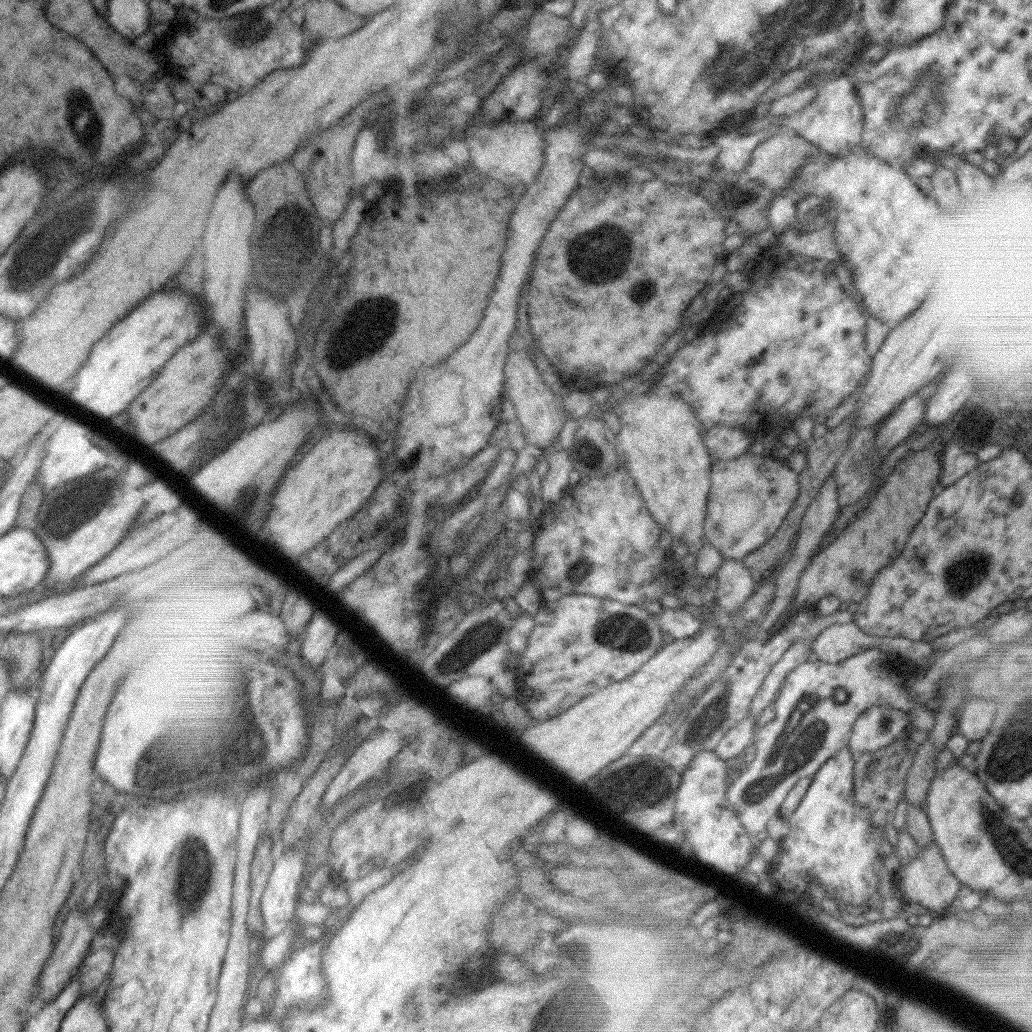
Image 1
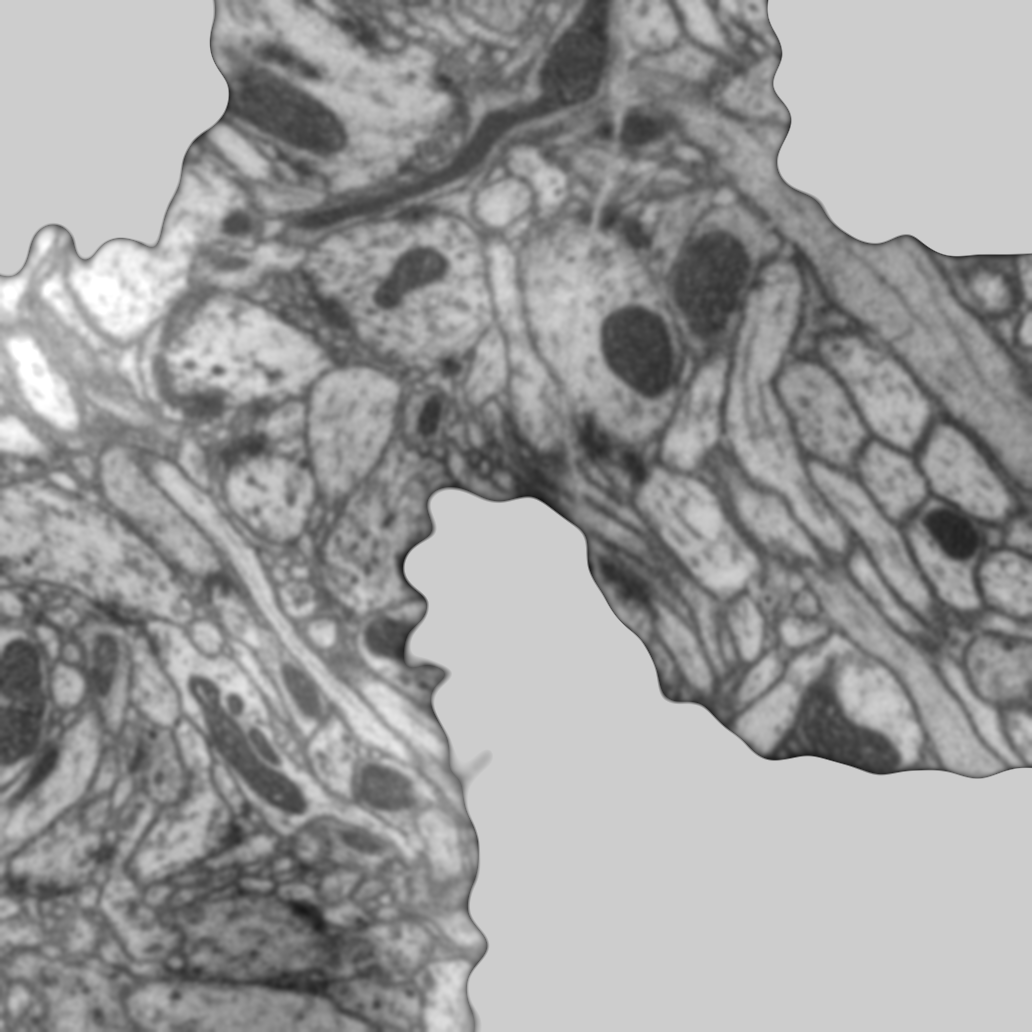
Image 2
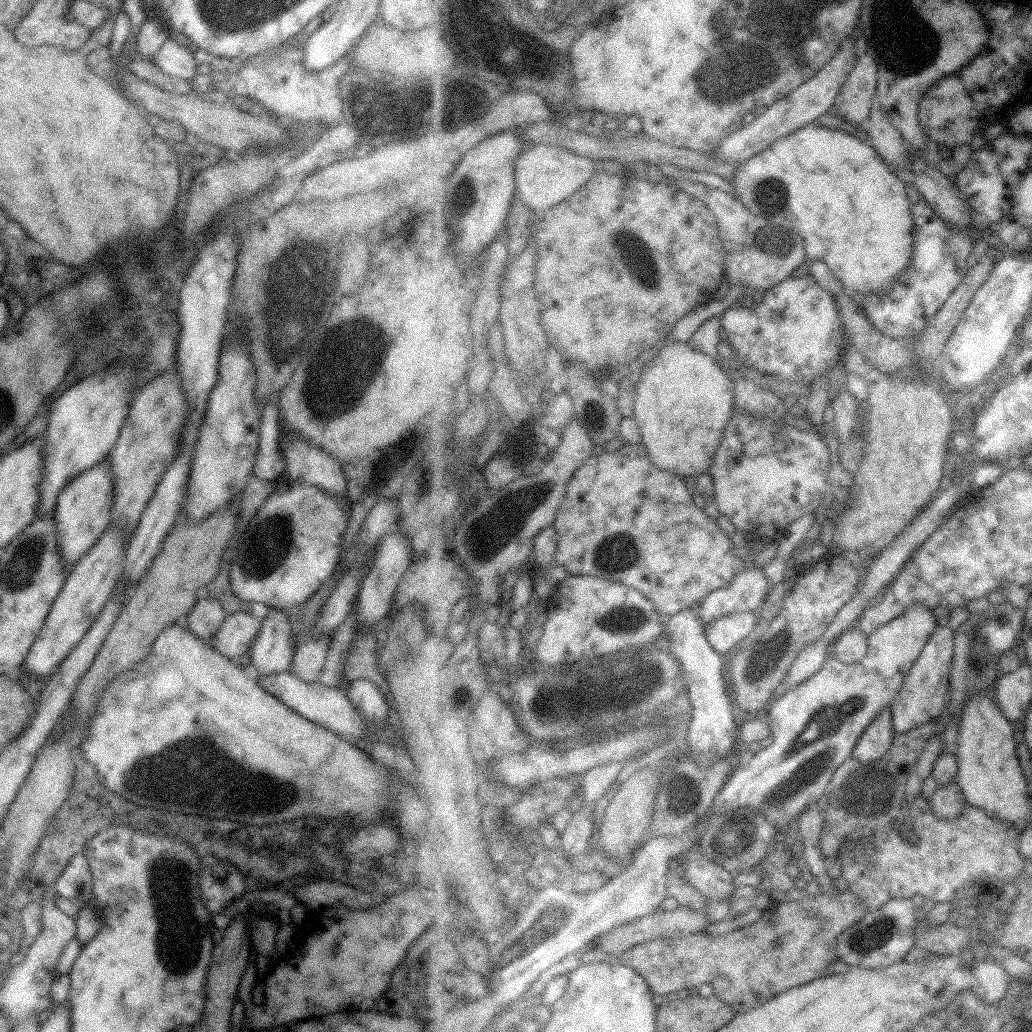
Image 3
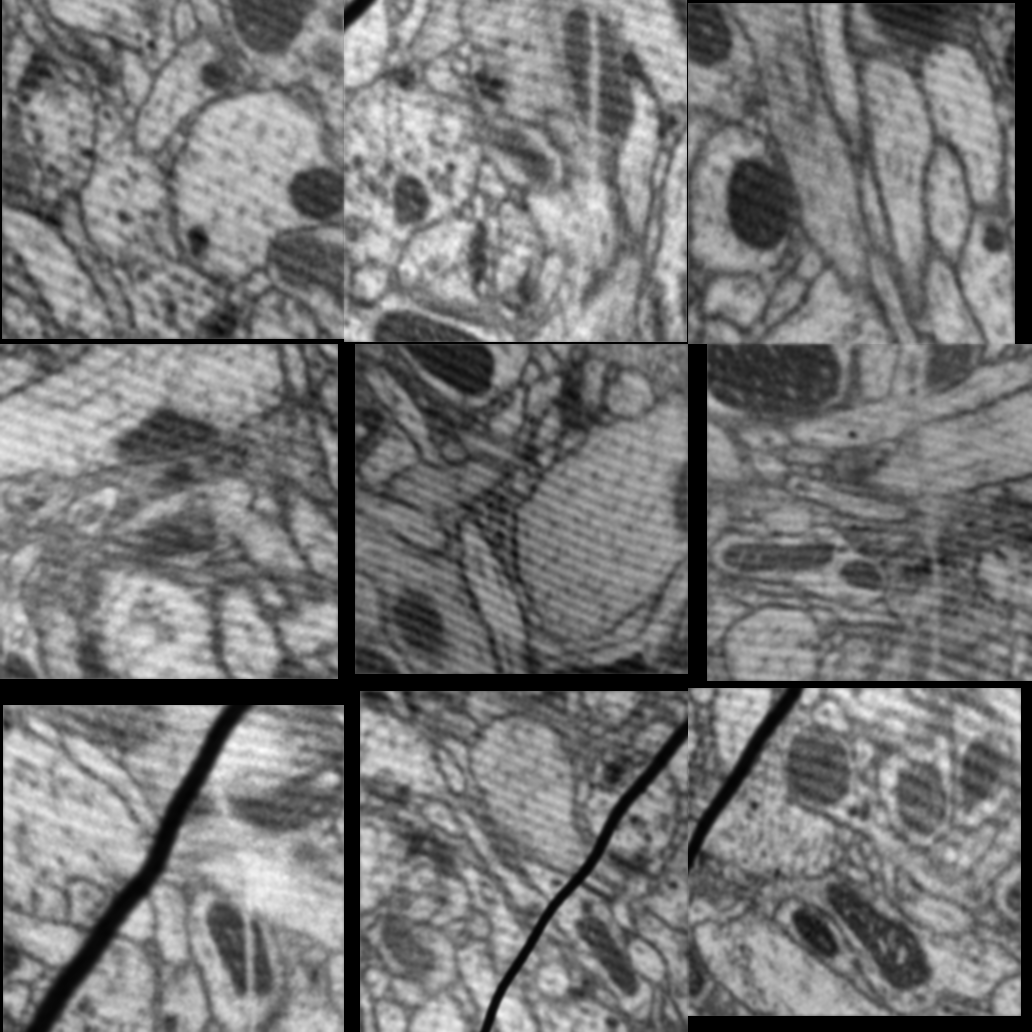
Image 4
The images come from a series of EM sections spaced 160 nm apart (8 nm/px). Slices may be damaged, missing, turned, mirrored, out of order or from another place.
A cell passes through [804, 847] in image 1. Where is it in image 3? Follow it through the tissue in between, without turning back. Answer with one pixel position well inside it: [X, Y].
[878, 741]

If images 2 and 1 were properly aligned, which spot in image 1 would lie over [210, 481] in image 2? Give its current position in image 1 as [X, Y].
[817, 476]

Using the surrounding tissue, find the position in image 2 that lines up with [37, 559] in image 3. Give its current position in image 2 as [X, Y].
[953, 546]

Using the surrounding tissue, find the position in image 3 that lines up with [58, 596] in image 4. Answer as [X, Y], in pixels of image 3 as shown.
[212, 963]

